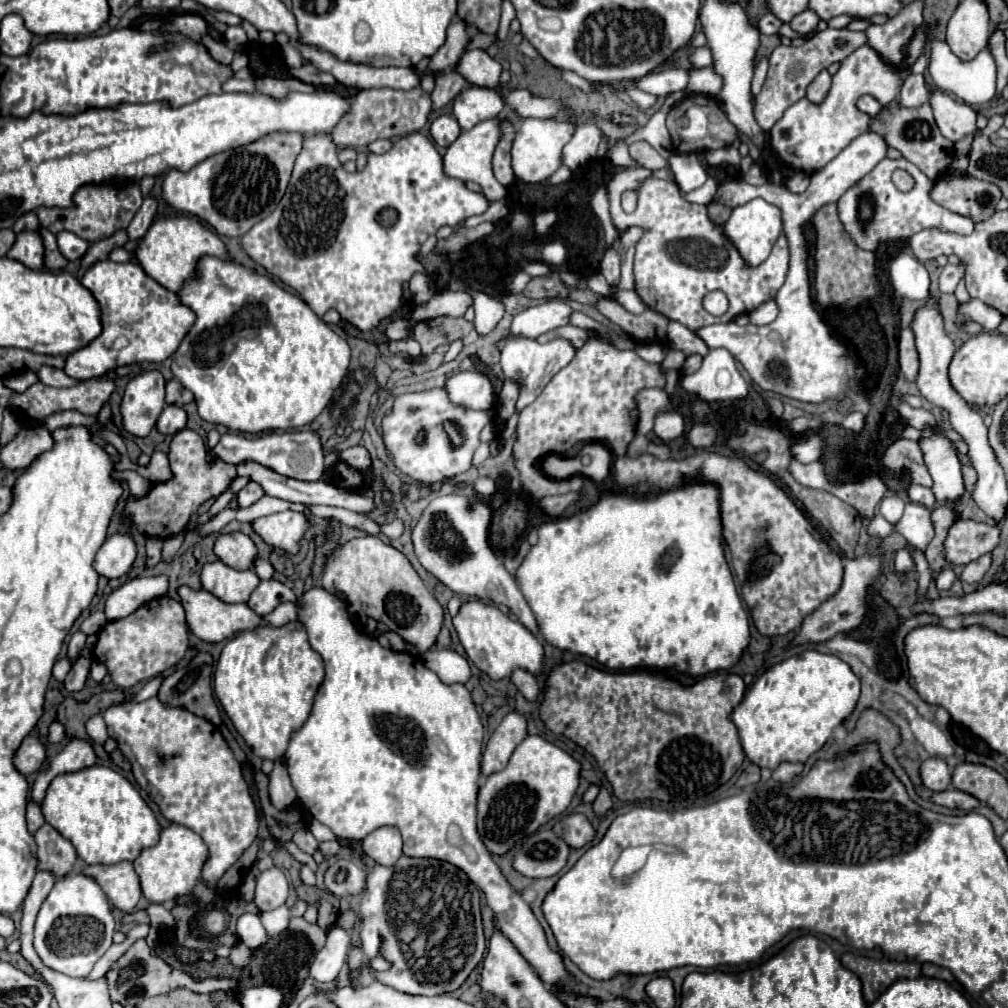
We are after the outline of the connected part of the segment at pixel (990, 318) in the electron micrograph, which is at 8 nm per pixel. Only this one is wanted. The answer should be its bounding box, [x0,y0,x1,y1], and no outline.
[956,298,1002,332]

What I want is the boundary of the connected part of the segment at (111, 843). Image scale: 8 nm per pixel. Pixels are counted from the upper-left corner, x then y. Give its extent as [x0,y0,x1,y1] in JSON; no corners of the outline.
[42,766,160,864]

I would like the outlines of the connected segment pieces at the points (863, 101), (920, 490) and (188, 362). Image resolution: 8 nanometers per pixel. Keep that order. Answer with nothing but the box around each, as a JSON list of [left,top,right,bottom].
[[858,96,882,116],[908,484,936,508],[172,256,350,434]]

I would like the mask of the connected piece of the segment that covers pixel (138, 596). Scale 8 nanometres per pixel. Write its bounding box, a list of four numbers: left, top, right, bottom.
[106,576,168,620]

